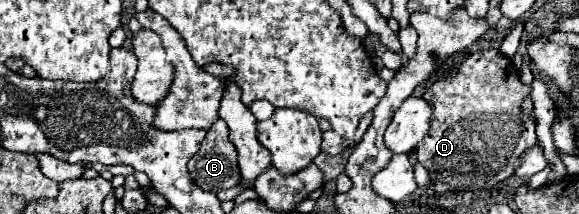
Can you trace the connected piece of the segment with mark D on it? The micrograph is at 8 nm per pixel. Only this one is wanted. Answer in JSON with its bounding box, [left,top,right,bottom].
[416,48,540,192]

